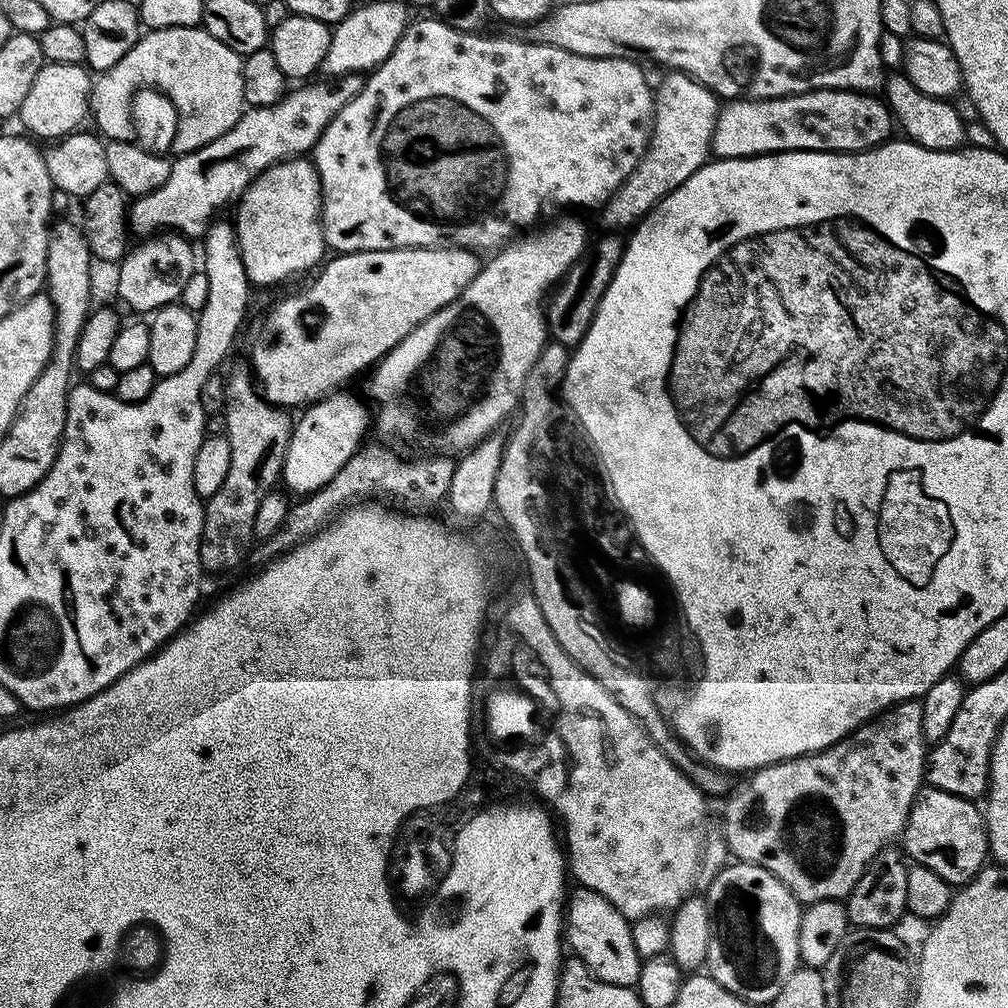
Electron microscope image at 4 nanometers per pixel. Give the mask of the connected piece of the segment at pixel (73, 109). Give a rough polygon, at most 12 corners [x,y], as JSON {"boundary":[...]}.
{"boundary":[[45,63],[18,120],[47,142],[89,115],[84,64]]}

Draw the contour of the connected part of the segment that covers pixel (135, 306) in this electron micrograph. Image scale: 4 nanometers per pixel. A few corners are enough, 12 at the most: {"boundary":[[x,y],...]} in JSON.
{"boundary":[[153,234],[118,264],[132,312],[177,303],[198,270],[183,234]]}

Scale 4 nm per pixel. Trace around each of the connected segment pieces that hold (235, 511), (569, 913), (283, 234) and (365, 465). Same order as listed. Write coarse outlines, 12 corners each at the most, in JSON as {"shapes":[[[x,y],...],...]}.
{"shapes":[[[251,371],[226,380],[230,470],[204,505],[200,562],[224,572],[253,543],[294,425]],[[578,886],[564,938],[597,980],[635,987],[643,959],[628,918]],[[311,159],[283,160],[244,191],[236,229],[253,285],[325,259]],[[353,451],[255,545],[260,562],[308,540],[345,506],[389,496],[412,514],[448,495],[448,454]]]}

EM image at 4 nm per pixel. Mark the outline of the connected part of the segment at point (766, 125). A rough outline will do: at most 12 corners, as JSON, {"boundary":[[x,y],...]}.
{"boundary":[[819,88],[721,107],[711,151],[866,152],[879,95]]}

